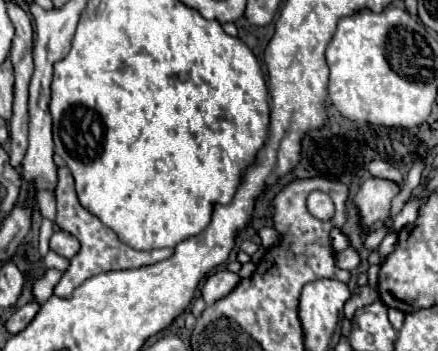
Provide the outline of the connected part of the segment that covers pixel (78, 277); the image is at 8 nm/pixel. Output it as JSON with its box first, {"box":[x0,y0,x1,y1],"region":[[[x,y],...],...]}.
{"box":[55,168,173,298],"region":[[[59,168],[59,182],[55,188],[55,196],[57,196],[57,226],[69,234],[73,234],[79,242],[81,242],[81,250],[79,254],[75,254],[71,258],[71,266],[69,270],[63,274],[63,278],[59,280],[59,284],[55,286],[55,294],[69,298],[71,292],[83,284],[87,278],[97,276],[101,272],[109,272],[109,270],[127,270],[127,268],[141,268],[141,266],[149,266],[155,262],[161,262],[165,258],[169,258],[173,254],[173,248],[159,248],[159,250],[149,250],[149,252],[139,252],[133,250],[131,246],[127,246],[125,242],[121,242],[117,238],[117,234],[107,228],[95,214],[91,214],[89,210],[85,210],[79,204],[77,192],[75,192],[75,184],[73,184],[73,176],[69,172],[69,168]]]}

